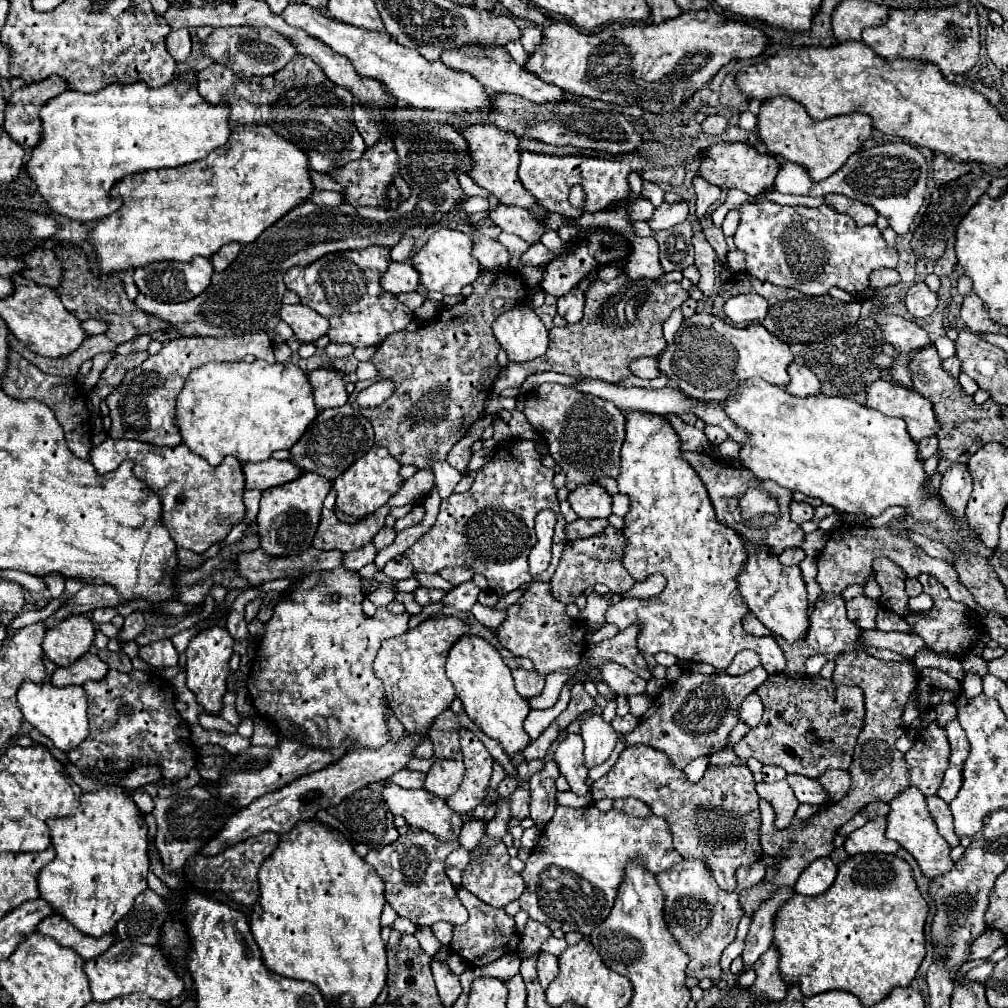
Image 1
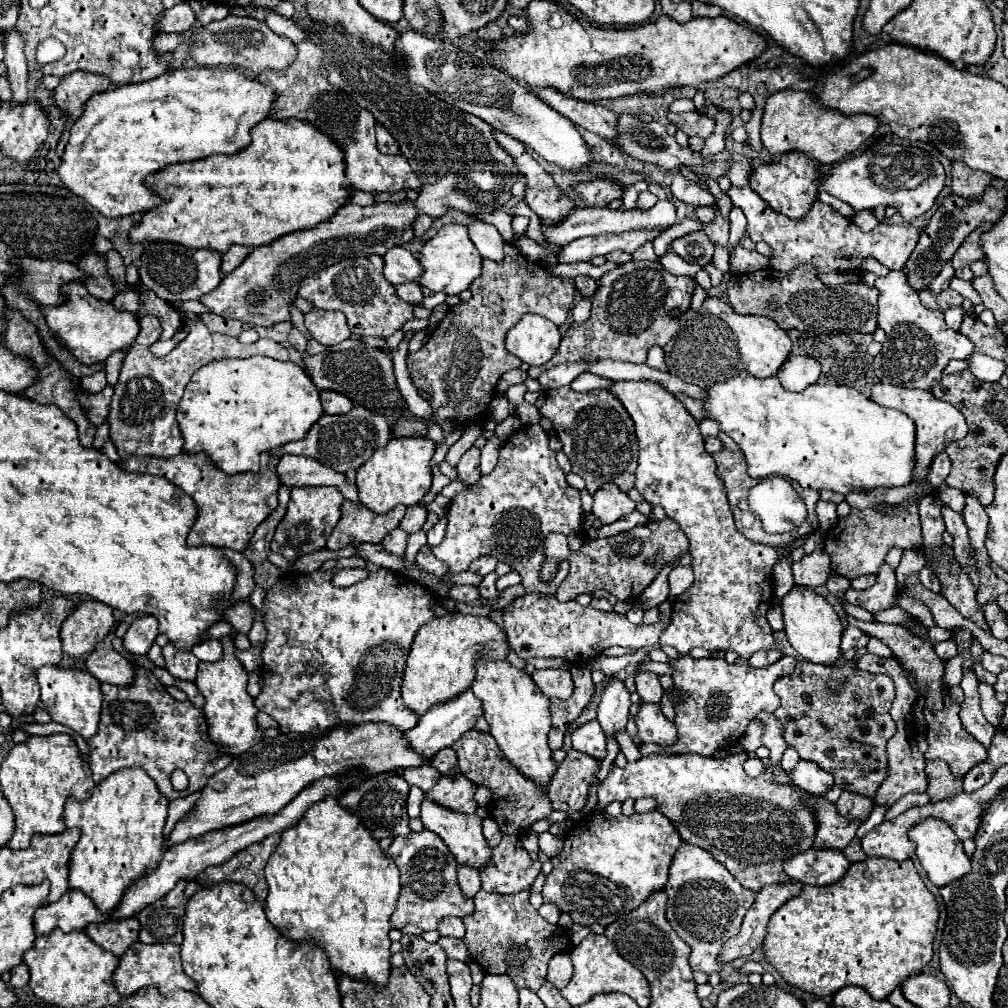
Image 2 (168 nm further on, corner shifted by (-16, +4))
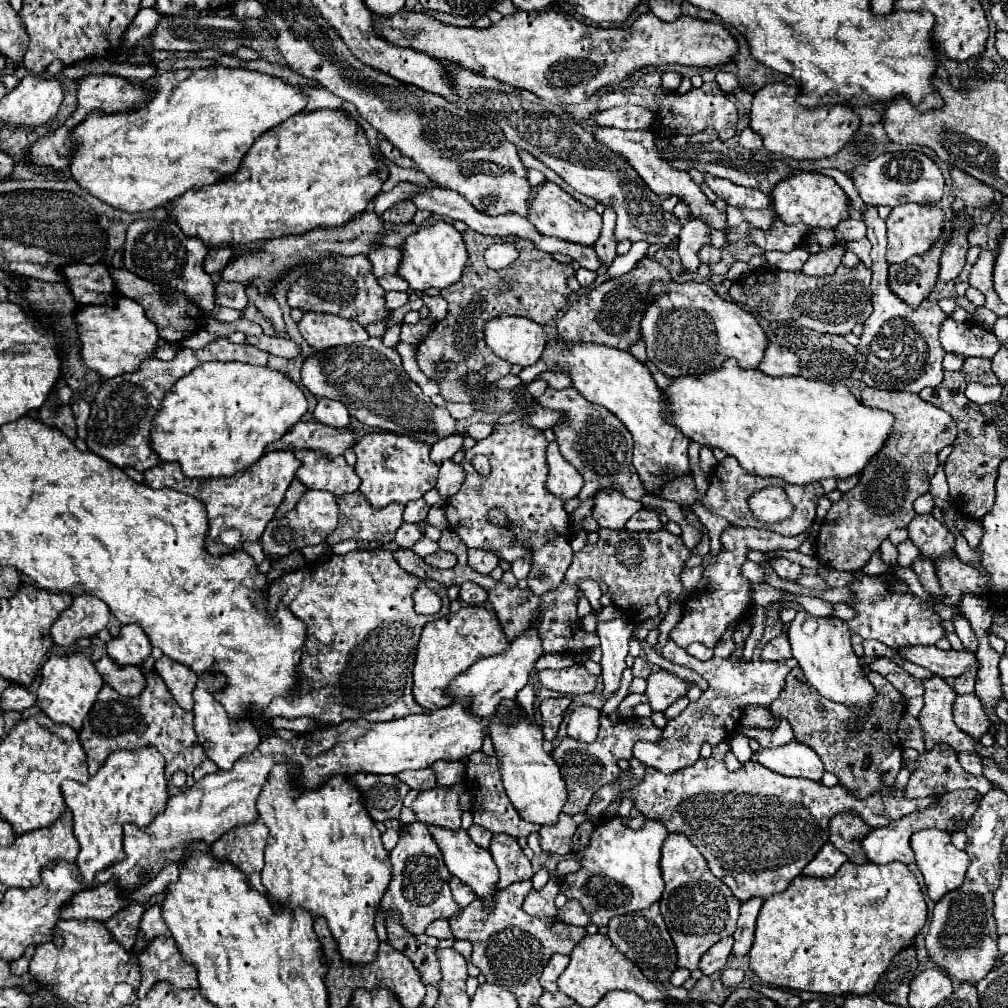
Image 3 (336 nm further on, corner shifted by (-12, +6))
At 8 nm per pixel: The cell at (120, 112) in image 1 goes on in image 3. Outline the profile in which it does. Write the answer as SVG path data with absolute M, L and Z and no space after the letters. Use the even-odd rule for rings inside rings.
M224 65L198 71L180 69L158 73L150 77L146 85L158 85L158 93L144 109L120 115L90 113L90 117L72 131L72 137L76 139L70 165L72 177L100 201L128 213L162 207L192 187L212 185L234 175L242 157L262 133L300 113L308 103L308 95L302 89L288 85L278 77Z

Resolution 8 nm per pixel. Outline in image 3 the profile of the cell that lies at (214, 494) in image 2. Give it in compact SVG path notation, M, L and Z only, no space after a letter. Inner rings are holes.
M268 451L254 465L250 465L250 469L238 471L236 475L230 475L230 477L186 479L182 475L180 465L176 465L176 463L158 463L156 467L148 469L148 473L144 473L144 477L152 489L168 487L168 489L176 489L180 493L200 499L208 509L208 519L210 519L210 533L208 533L206 547L212 555L224 555L230 551L218 539L224 529L238 529L242 533L240 543L258 541L262 537L266 525L274 519L276 509L284 501L284 493L300 465L302 463L294 457L292 451Z

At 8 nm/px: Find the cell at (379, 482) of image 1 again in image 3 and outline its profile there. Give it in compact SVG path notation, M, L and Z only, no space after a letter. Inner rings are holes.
M374 431L356 441L354 453L356 453L354 469L362 479L360 493L372 503L372 507L384 507L392 501L406 505L410 501L424 497L424 493L434 489L436 485L438 467L430 459L430 447L420 445L410 437L386 431Z

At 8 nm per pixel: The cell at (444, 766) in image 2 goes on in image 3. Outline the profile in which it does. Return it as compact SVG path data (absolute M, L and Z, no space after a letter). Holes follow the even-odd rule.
M438 761L432 765L434 773L436 773L436 781L442 787L450 787L456 783L462 783L466 777L464 765L460 761Z

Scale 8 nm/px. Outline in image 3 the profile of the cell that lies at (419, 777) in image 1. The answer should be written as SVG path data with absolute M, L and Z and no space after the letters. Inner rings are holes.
M420 769L420 771L404 771L398 775L400 781L404 781L410 789L432 789L436 787L436 775L432 773L432 769Z

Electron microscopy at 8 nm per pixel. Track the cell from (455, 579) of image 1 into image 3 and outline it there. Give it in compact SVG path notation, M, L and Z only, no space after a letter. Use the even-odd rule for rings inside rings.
M468 549L468 565L476 569L478 573L488 575L494 567L498 567L500 557L496 553L490 553L486 549Z

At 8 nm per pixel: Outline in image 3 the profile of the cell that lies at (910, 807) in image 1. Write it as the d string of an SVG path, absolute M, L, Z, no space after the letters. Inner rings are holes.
M924 829L920 833L914 833L910 839L910 845L916 853L916 865L920 869L920 873L924 875L926 881L926 889L928 889L928 897L938 903L946 893L958 889L964 881L970 857L966 855L966 851L960 851L952 845L950 835L946 831L940 829Z

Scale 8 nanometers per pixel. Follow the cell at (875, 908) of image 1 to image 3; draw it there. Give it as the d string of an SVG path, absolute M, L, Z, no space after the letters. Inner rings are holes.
M846 861L832 877L820 879L820 877L806 877L800 875L796 879L792 879L792 883L788 885L788 889L784 893L776 893L772 897L768 897L760 909L758 921L756 921L756 933L754 933L754 943L748 951L750 957L750 969L754 971L754 975L762 981L762 983L770 983L776 987L786 987L786 989L796 989L796 991L812 991L812 993L824 993L824 995L866 995L874 989L880 973L884 973L884 969L888 969L892 957L904 947L908 945L908 941L914 941L916 933L922 929L926 921L926 903L920 891L920 885L916 881L916 877L908 871L908 867L904 863L888 863L888 865L874 865L874 863L866 863L866 865L856 865Z

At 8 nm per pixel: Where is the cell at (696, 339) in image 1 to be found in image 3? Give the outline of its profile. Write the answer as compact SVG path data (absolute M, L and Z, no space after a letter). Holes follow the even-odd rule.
M654 281L650 289L654 293L654 301L644 311L640 321L640 335L646 343L648 359L666 377L704 373L720 365L726 357L734 357L744 369L756 369L760 361L758 369L770 377L800 373L800 359L792 351L772 343L768 345L766 333L752 313L740 309L736 303L724 301L706 283Z

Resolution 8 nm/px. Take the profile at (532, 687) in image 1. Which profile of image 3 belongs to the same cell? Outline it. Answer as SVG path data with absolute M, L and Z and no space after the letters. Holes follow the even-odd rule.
M572 665L562 671L540 671L540 681L546 689L554 689L562 695L592 693L598 685L598 679L590 675L584 665Z

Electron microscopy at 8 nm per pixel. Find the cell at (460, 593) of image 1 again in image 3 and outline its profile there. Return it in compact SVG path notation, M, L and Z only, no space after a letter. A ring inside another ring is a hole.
M528 551L524 557L518 557L518 559L512 563L512 573L516 575L516 579L528 577L530 567L532 567L532 557L530 557L530 555L532 555L532 553Z

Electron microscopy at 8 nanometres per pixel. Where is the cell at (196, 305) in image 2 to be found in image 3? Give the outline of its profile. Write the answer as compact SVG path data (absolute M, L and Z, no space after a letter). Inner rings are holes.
M216 305L214 317L221 322L233 322L241 317L241 312L232 308Z

